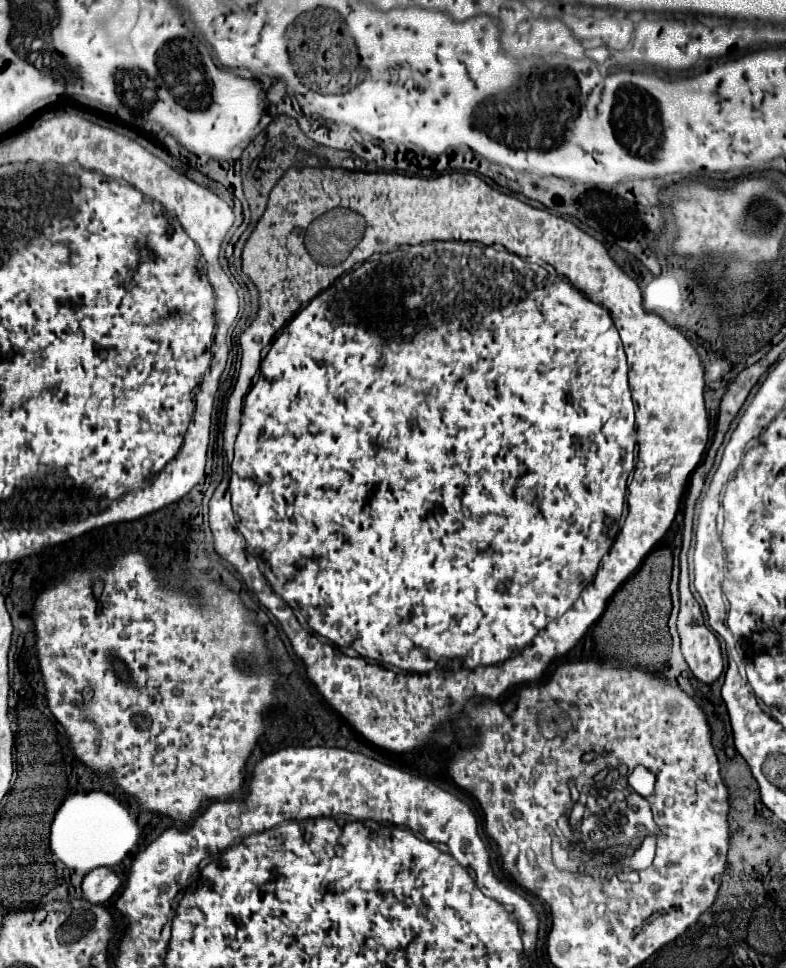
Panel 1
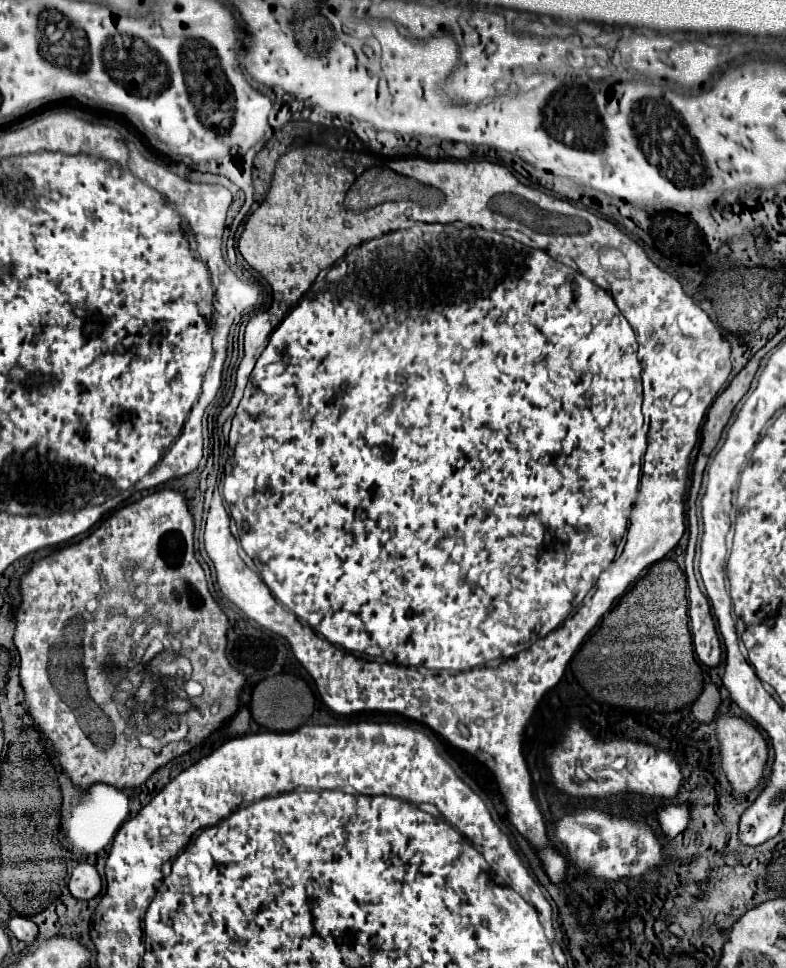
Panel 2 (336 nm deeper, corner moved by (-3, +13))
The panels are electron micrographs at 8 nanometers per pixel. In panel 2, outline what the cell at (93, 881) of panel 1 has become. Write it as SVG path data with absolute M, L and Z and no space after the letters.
M78 865L74 871L72 871L72 877L70 877L70 893L76 897L76 899L94 899L100 889L102 889L102 881L100 881L100 875L98 871L92 867L92 865Z

